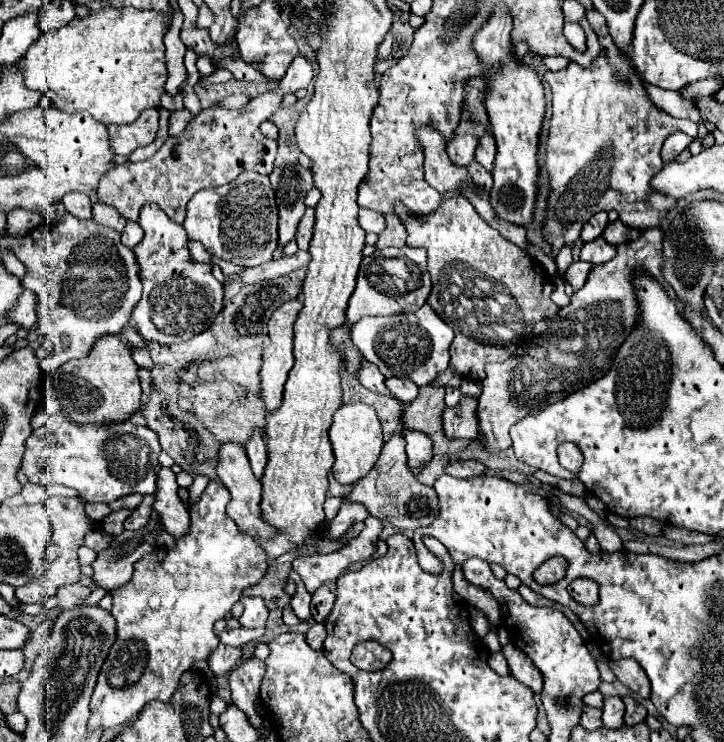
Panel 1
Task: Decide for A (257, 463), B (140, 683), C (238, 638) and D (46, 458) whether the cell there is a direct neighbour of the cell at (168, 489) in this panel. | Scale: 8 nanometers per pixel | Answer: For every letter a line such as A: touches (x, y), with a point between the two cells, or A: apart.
A: apart
B: touches (189, 525)
C: apart
D: touches (156, 479)

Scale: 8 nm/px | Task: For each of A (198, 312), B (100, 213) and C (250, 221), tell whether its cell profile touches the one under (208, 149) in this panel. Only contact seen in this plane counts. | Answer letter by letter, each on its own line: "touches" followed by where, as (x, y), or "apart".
A: touches (161, 210)
B: touches (114, 209)
C: touches (218, 186)

